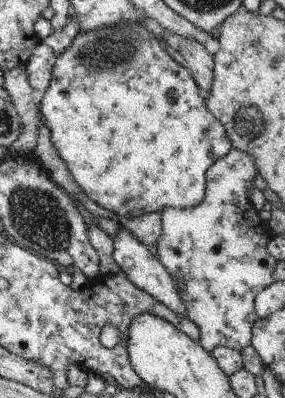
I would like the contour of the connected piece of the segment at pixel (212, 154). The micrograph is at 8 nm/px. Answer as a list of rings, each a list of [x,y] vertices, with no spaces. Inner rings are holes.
[[[124,21],[115,24],[113,28],[102,27],[93,31],[80,31],[72,40],[71,45],[57,55],[53,66],[52,78],[45,90],[40,106],[40,112],[45,126],[50,130],[51,141],[62,160],[67,164],[74,180],[84,190],[88,198],[112,210],[119,218],[139,217],[146,213],[162,212],[166,207],[188,208],[203,201],[206,188],[206,171],[215,160],[230,152],[231,140],[222,123],[210,112],[205,98],[198,93],[198,85],[186,67],[174,61],[168,52],[160,45],[159,35],[154,35],[143,21]]]

